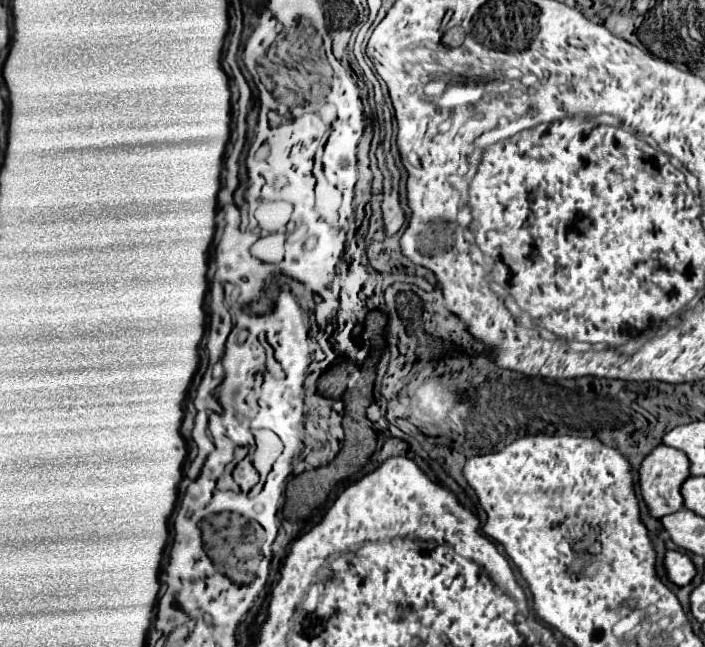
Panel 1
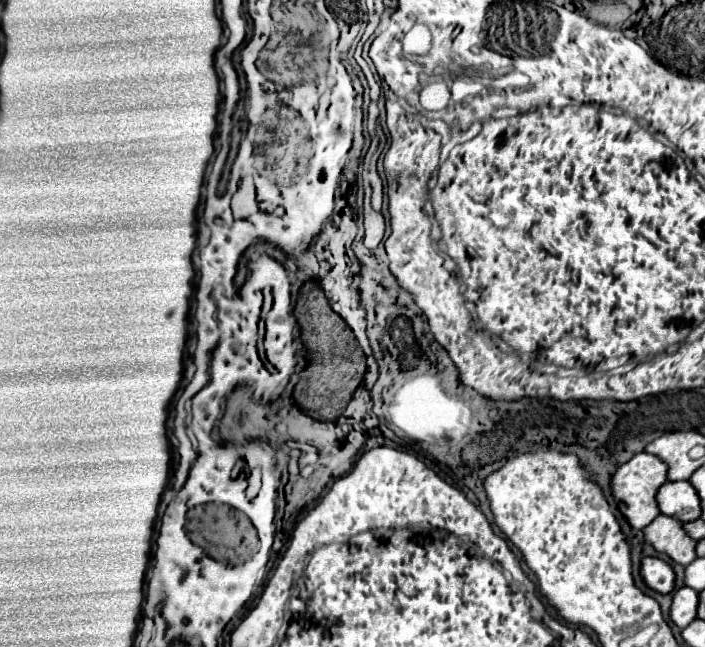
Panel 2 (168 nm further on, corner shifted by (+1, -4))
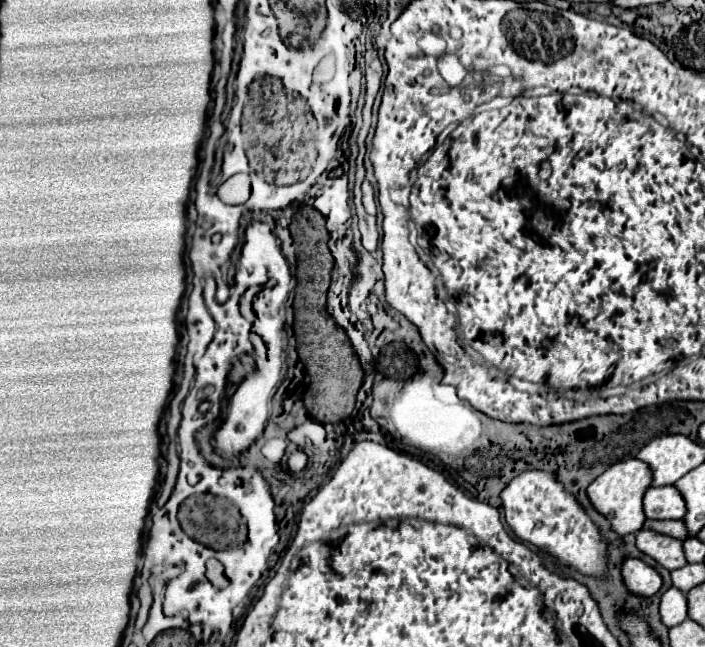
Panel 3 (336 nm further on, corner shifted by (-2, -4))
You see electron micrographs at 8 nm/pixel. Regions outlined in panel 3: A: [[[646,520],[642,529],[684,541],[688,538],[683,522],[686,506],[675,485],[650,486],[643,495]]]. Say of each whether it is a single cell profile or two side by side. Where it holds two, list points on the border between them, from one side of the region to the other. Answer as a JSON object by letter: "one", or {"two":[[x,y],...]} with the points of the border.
{"A":{"two":[[646,519],[664,519],[681,519]]}}

